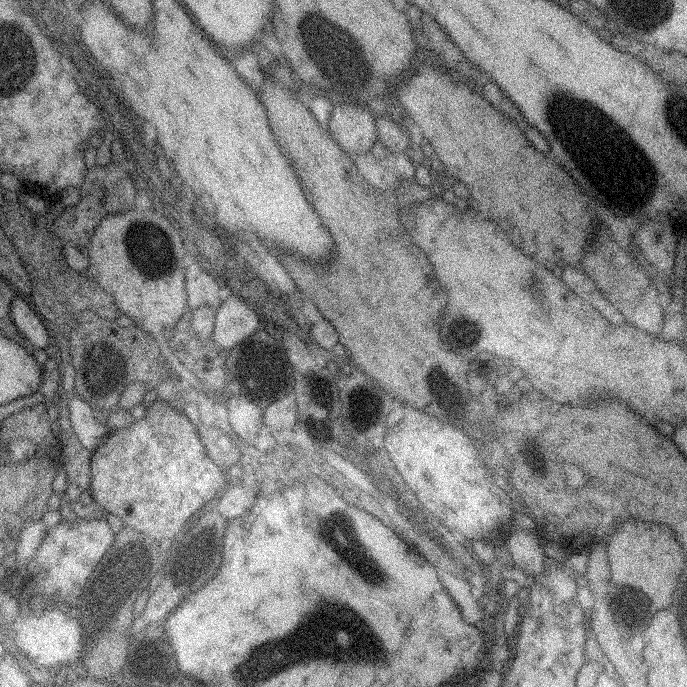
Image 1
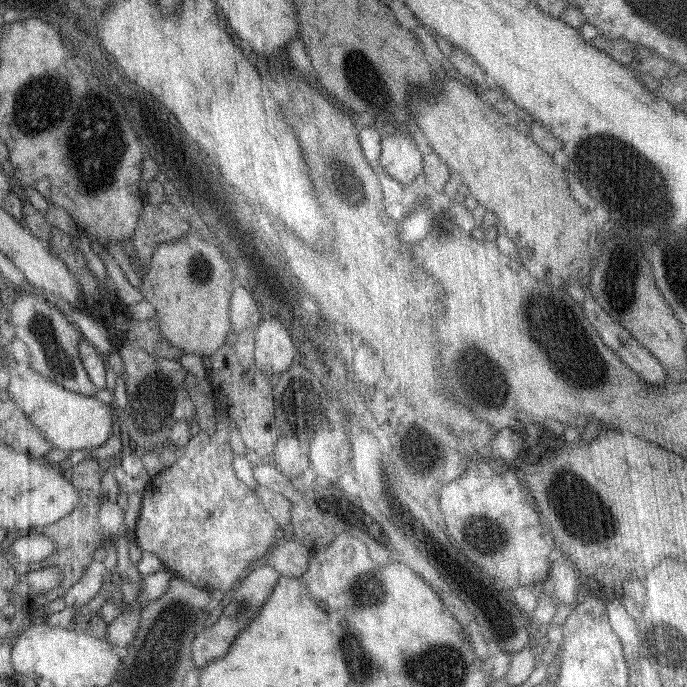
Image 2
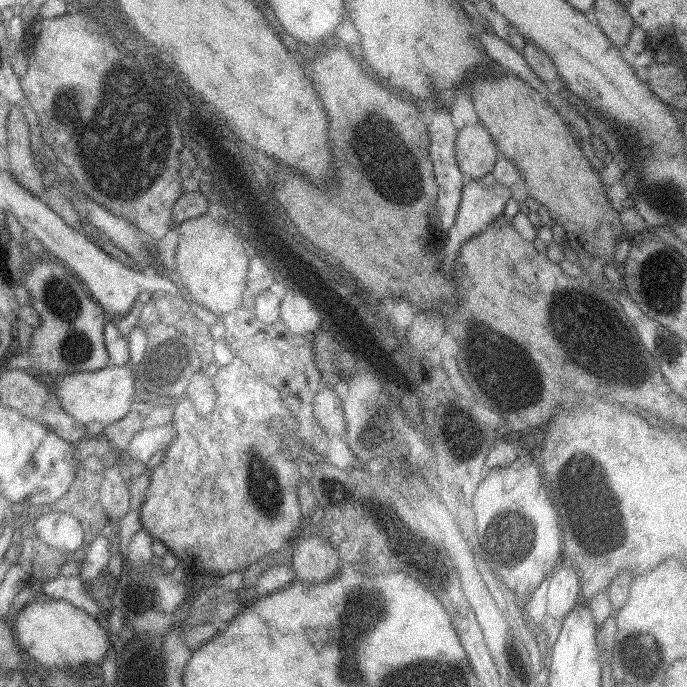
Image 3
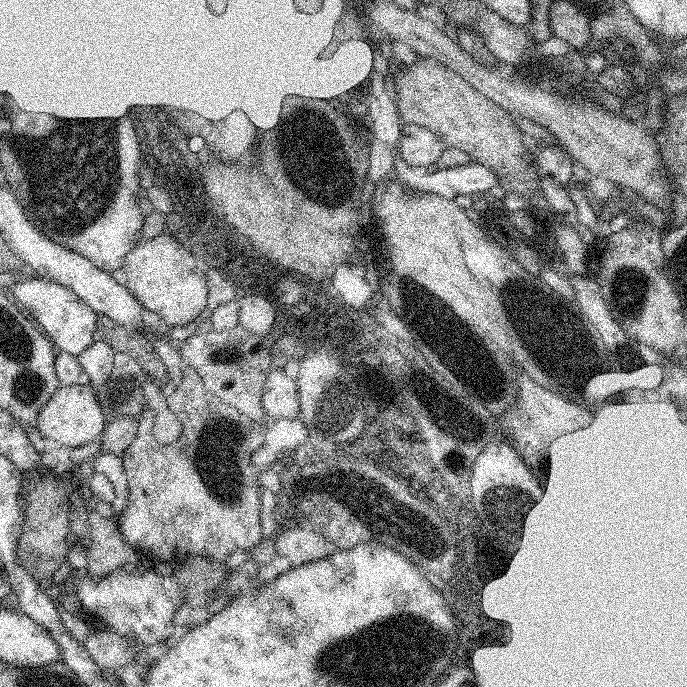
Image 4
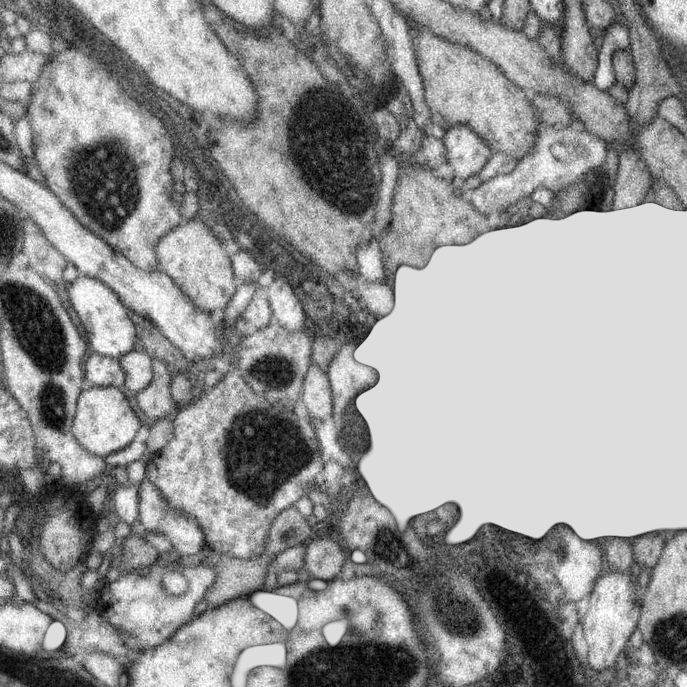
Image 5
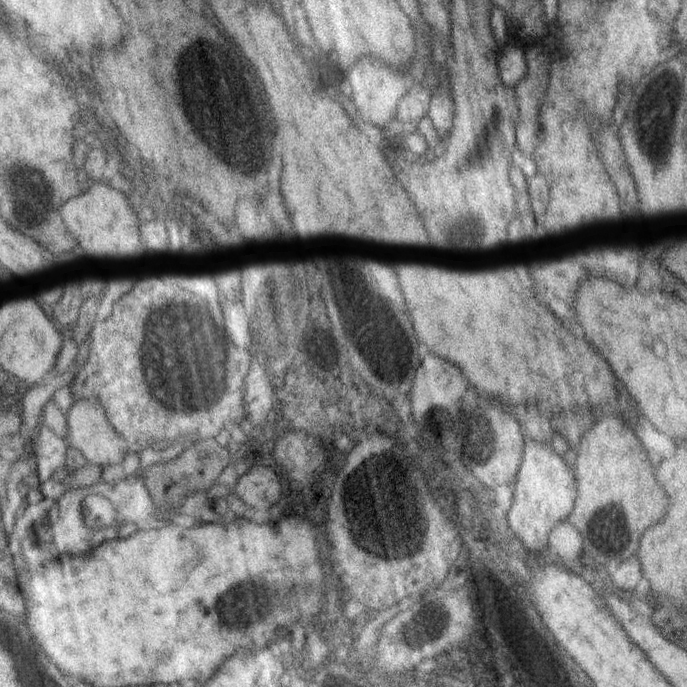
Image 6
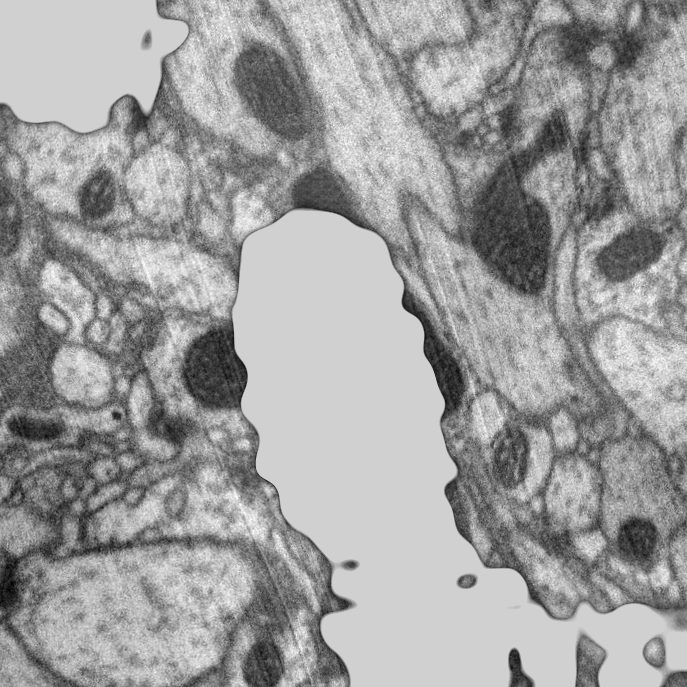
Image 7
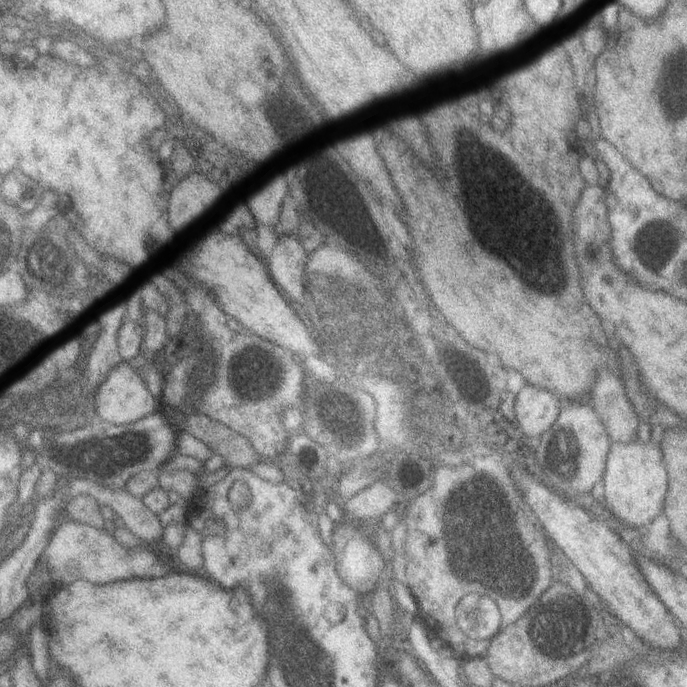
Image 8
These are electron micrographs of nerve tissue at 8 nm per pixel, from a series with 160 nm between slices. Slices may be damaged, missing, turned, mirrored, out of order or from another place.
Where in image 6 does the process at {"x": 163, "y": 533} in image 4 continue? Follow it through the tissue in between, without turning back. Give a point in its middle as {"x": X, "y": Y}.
{"x": 161, "y": 367}

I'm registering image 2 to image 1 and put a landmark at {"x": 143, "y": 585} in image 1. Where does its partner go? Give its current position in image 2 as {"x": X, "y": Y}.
{"x": 200, "y": 629}

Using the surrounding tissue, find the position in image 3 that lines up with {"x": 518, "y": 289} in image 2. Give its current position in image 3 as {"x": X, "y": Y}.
{"x": 568, "y": 296}

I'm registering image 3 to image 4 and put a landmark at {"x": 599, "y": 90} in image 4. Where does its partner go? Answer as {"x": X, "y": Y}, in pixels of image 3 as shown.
{"x": 641, "y": 85}

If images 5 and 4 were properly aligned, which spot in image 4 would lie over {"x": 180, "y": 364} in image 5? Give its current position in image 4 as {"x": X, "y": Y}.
{"x": 143, "y": 357}

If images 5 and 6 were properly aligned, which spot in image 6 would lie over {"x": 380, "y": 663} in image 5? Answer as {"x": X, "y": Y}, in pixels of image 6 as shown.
{"x": 309, "y": 585}

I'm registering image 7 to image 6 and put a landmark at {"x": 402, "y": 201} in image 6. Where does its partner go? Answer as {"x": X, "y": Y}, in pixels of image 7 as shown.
{"x": 461, "y": 188}

